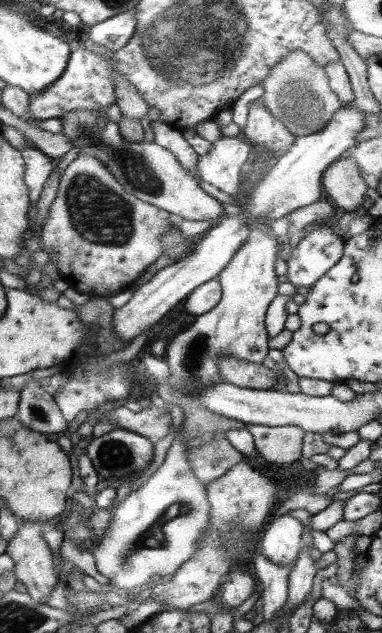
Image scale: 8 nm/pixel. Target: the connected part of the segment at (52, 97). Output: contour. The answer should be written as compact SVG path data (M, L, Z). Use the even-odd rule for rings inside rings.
M80 47L71 51L65 71L57 82L53 82L42 92L29 95L29 116L46 120L47 118L59 118L71 110L106 110L110 104L114 104L115 100L113 66L100 53Z

